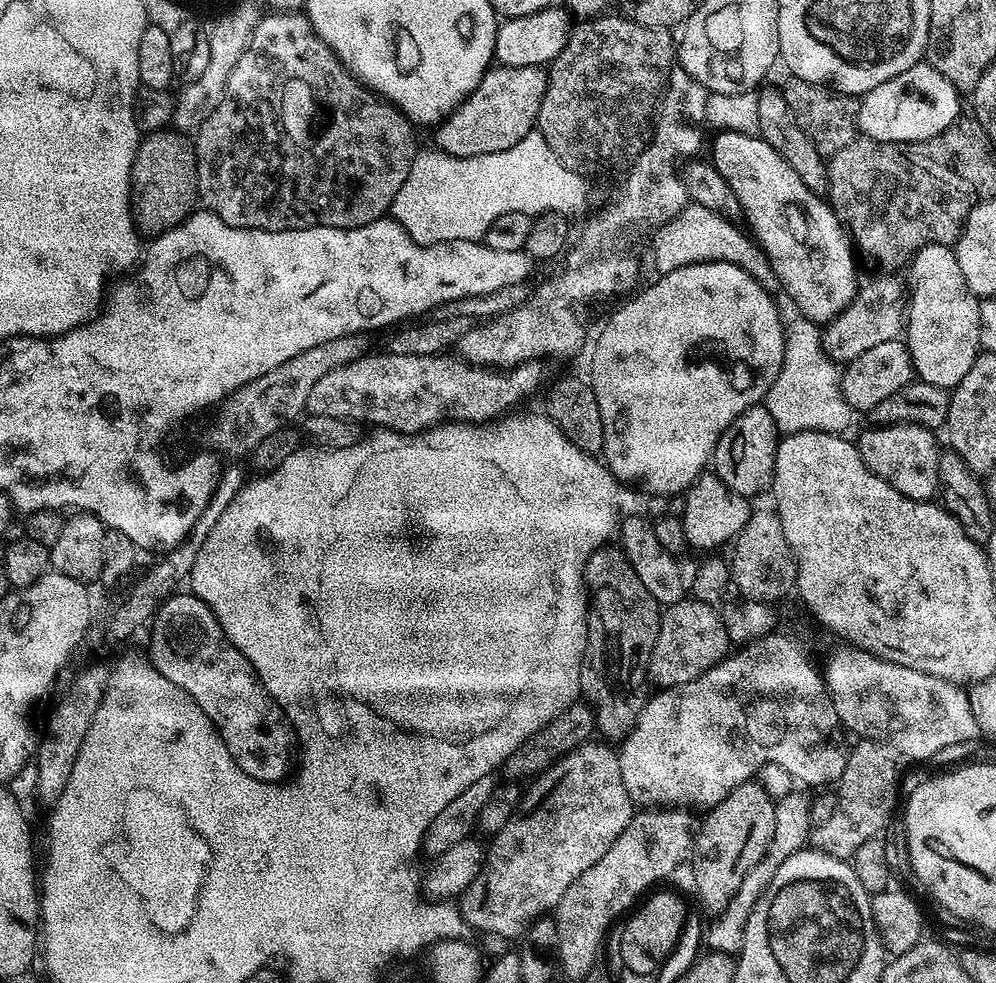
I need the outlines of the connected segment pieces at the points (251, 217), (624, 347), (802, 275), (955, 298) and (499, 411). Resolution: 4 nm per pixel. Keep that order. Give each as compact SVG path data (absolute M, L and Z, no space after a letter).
M273 11L265 15L253 31L238 64L226 82L225 94L213 113L194 132L196 146L196 191L198 200L207 211L218 214L222 222L235 228L257 228L263 232L285 232L303 228L357 228L381 219L391 209L402 182L410 174L410 166L416 161L418 147L414 125L408 117L389 104L387 100L365 88L340 59L332 53L332 47L313 30L303 11Z
M715 260L712 264L691 264L673 272L663 273L645 292L637 294L633 300L628 300L608 321L592 348L592 376L590 383L604 427L603 463L617 481L637 484L656 496L676 496L687 493L688 487L709 467L716 451L716 444L722 434L748 408L761 403L765 399L771 384L778 376L783 364L785 321L780 320L780 312L776 309L773 293L762 290L762 286L746 270L733 264Z
M717 131L715 136L710 163L718 170L718 174L722 174L722 178L726 178L730 190L734 190L743 219L748 219L747 227L766 254L774 274L779 278L783 295L788 295L796 303L795 311L801 317L812 320L819 326L827 325L839 312L848 308L858 291L857 257L854 255L845 225L833 212L827 199L810 191L802 182L802 178L798 178L798 174L794 174L794 170L786 166L786 162L776 153L774 146L770 146L764 139L727 131Z
M927 244L910 261L912 284L910 280L910 303L906 308L906 343L912 355L915 375L927 384L949 390L956 387L966 370L976 361L980 347L980 300L971 292L963 277L955 251L946 244Z
M384 350L375 356L369 354L350 362L346 366L338 366L338 370L330 370L330 374L318 378L314 390L310 390L310 398L306 398L306 409L313 416L326 418L342 418L353 422L365 420L372 426L383 426L393 432L422 432L437 427L441 422L449 419L448 412L452 412L451 419L456 422L483 423L491 422L515 409L523 396L528 396L540 384L539 363L521 365L511 370L483 369L479 366L457 360L447 360L447 355L434 356L403 356Z

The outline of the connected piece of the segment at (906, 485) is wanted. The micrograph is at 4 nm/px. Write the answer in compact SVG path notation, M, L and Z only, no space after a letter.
M885 424L872 426L869 429L869 432L862 433L860 440L858 439L862 462L866 462L870 471L878 474L878 478L882 478L890 486L894 486L894 490L898 490L898 494L915 500L931 501L937 495L940 486L938 466L942 448L941 445L936 445L937 433L931 428L923 428L917 424Z

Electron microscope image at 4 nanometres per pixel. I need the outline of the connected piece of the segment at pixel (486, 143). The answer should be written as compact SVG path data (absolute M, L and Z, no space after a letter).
M496 66L482 78L471 96L435 129L435 147L441 152L470 158L510 150L536 128L538 110L546 94L548 74L543 67Z

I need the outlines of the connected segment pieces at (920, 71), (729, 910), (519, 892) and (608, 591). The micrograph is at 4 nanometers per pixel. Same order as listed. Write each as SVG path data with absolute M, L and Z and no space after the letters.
M921 62L910 66L910 70L874 86L874 90L864 93L858 128L867 139L880 140L883 144L913 144L919 140L929 140L942 134L942 130L949 128L961 115L960 100L961 93L957 92L951 82L942 78L942 74L938 74L938 70L934 70L931 64Z
M799 790L787 792L785 796L779 797L775 801L774 810L774 834L770 838L769 848L762 854L761 860L757 862L747 872L740 884L739 890L734 894L732 900L719 914L718 919L714 923L708 934L708 945L713 951L725 952L729 954L739 953L742 948L742 942L745 941L746 922L749 921L750 914L753 912L754 906L758 902L758 898L765 892L766 887L770 886L770 882L774 880L778 874L778 866L782 866L782 862L786 862L786 858L790 858L795 852L805 851L806 845L809 843L814 827L814 819L812 820L812 804L803 796Z
M604 742L596 743L580 744L576 748L571 748L565 756L561 756L550 769L551 775L560 776L556 780L556 785L529 812L522 813L523 811L521 811L519 814L513 815L512 819L506 822L506 826L502 826L499 834L491 837L484 854L484 865L480 868L478 878L474 878L474 882L470 882L468 889L458 897L458 911L463 916L464 923L468 928L477 928L478 931L489 932L492 936L523 937L534 920L556 909L560 904L560 899L566 894L566 890L570 890L572 883L586 870L590 870L590 866L594 866L594 862L598 862L598 858L602 858L602 854L606 854L606 850L610 850L610 846L614 846L618 834L622 834L626 830L626 826L634 815L634 805L626 786L622 782L622 770L620 769L617 749Z
M616 546L599 548L584 567L584 586L590 593L588 641L580 667L580 696L594 710L594 728L605 741L620 742L636 726L636 692L646 676L636 665L639 652L650 654L658 642L662 606L642 586L634 566Z

